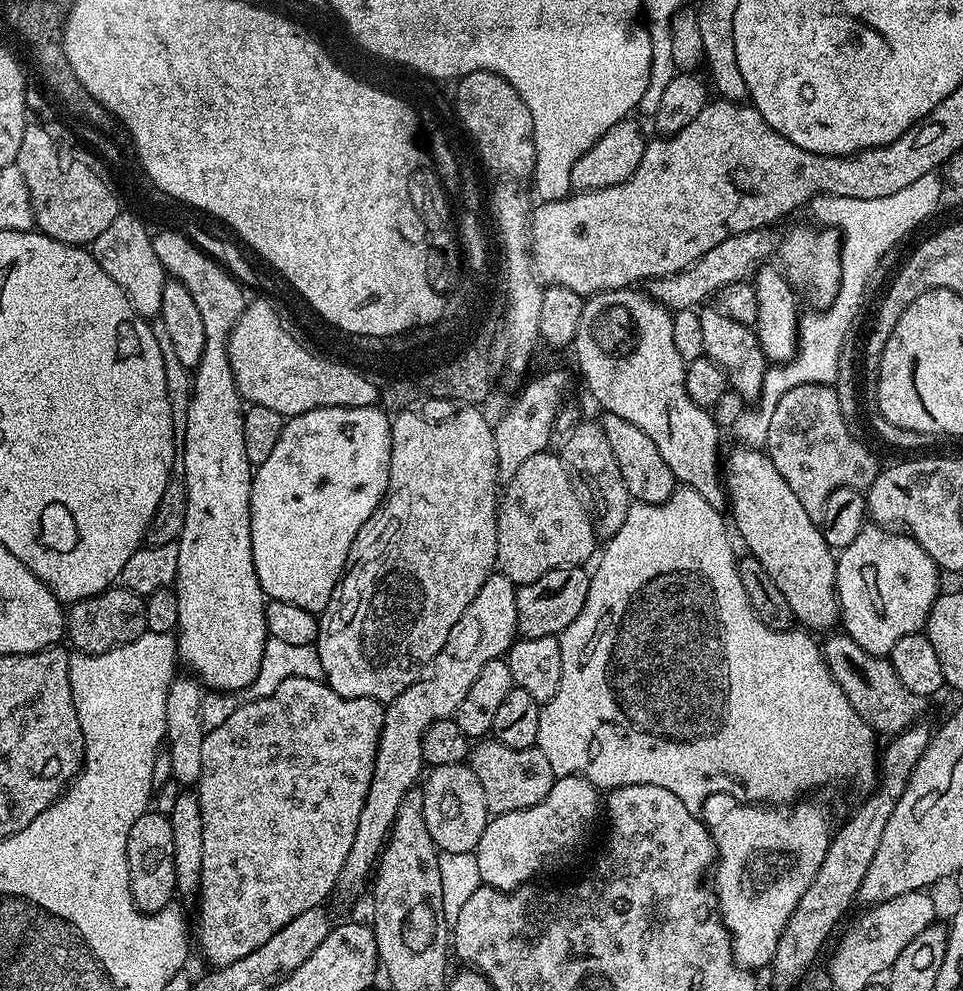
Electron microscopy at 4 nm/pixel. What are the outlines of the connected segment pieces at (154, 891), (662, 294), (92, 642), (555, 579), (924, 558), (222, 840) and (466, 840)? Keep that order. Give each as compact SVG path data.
M145 810L136 819L134 826L130 826L126 838L126 862L128 863L130 894L142 912L154 913L173 903L172 896L177 895L176 879L174 878L174 838L167 815L155 810Z
M771 227L755 228L718 242L718 246L714 246L714 250L706 250L706 254L702 254L702 258L695 260L688 268L675 272L672 276L661 276L659 279L651 281L650 294L658 303L673 313L703 305L707 301L704 299L707 296L708 299L715 297L722 286L726 286L730 282L748 280L757 266L761 262L767 261L769 259L767 256L771 252L773 255L777 251L778 236L772 231Z
M112 586L97 596L75 601L66 612L67 643L76 652L87 652L90 656L97 656L134 642L146 630L144 601L145 597L123 586Z
M583 567L555 568L542 578L529 584L521 584L516 590L518 622L516 631L523 639L559 637L578 618L582 606L586 606L586 594L590 594L591 575Z
M875 522L865 523L858 538L854 538L850 546L839 549L836 556L836 597L840 603L839 623L843 631L854 638L862 650L875 656L888 656L898 638L921 631L927 625L930 610L942 591L939 575L936 563L913 536Z
M291 676L286 678L286 682L282 682L282 686L278 686L278 690L274 690L274 694L270 694L266 698L258 698L257 700L248 700L241 703L238 710L234 710L234 714L230 714L226 718L226 722L222 722L222 726L210 728L205 731L204 741L202 742L202 774L198 781L198 795L200 805L202 806L202 870L200 874L200 891L198 893L198 901L200 905L196 908L196 934L194 930L194 940L200 943L200 952L208 960L220 960L216 962L227 962L229 960L237 960L246 954L250 954L250 950L254 950L258 946L262 946L262 942L266 942L266 938L270 938L278 930L282 930L282 926L286 926L286 922L290 922L298 914L302 914L311 908L321 907L325 902L324 899L331 894L340 882L340 871L346 862L346 854L350 854L350 846L354 846L354 830L358 830L358 814L362 814L362 806L366 802L366 794L370 790L370 778L374 774L374 758L378 750L378 738L382 730L382 722L384 721L385 705L379 700L371 700L370 698L346 698L342 694L338 694L333 688L329 688L324 680L311 680L305 676Z
M467 763L435 766L422 784L426 830L440 852L462 854L475 849L490 819L482 786Z

